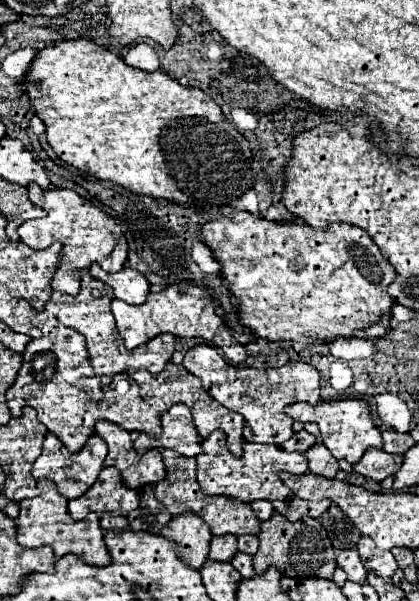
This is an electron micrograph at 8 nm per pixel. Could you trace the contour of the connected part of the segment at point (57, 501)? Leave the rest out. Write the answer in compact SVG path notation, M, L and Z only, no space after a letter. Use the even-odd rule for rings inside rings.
M41 478L37 480L37 488L41 494L31 500L21 500L19 508L21 514L17 518L17 542L25 548L39 548L39 546L51 546L55 550L55 556L61 558L65 554L77 554L91 566L105 566L111 562L109 552L103 542L103 530L99 526L99 514L89 512L85 520L73 520L67 514L67 498L57 494L57 488L51 480Z

